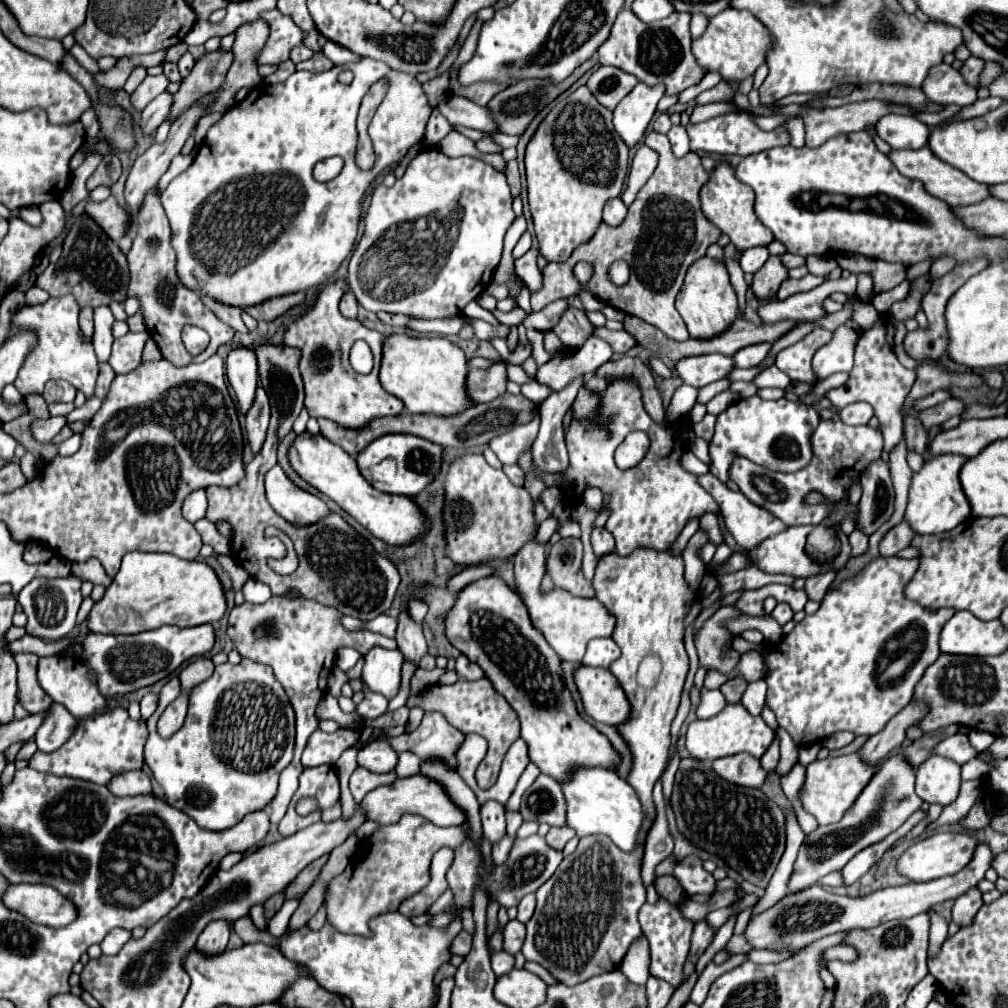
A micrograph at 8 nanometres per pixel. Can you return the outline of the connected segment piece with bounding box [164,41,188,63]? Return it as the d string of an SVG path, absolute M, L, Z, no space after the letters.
M183 41L175 45L174 47L170 47L167 50L164 62L175 62L177 63L178 60L181 58L183 54L185 54L188 50L188 46Z

